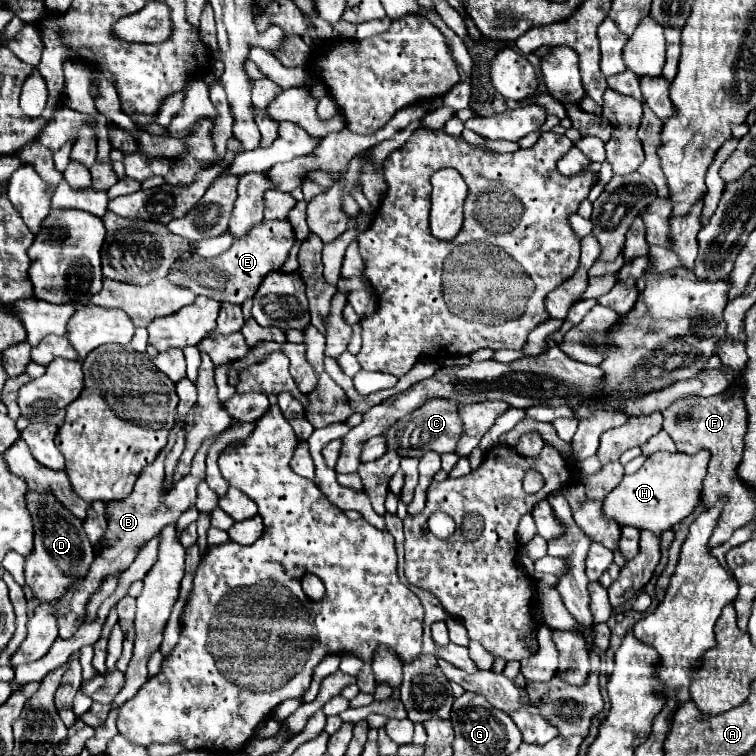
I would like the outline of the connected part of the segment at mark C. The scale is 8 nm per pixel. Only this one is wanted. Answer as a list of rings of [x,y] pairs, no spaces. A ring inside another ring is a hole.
[[[432,398],[422,408],[410,412],[408,416],[404,416],[404,420],[398,420],[392,428],[388,428],[386,444],[388,444],[388,450],[394,450],[400,458],[404,458],[404,456],[422,458],[430,450],[438,452],[438,454],[454,452],[454,448],[460,440],[460,434],[462,434],[462,424],[458,418],[456,402]]]

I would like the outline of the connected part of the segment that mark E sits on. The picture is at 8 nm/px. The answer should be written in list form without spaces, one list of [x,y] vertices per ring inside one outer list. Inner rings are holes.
[[[264,220],[260,224],[254,224],[244,240],[234,240],[234,244],[216,258],[198,260],[196,254],[190,254],[186,260],[176,262],[168,272],[168,280],[176,286],[192,290],[194,294],[204,294],[218,302],[242,304],[256,294],[266,274],[282,268],[292,246],[294,232],[288,220]]]

